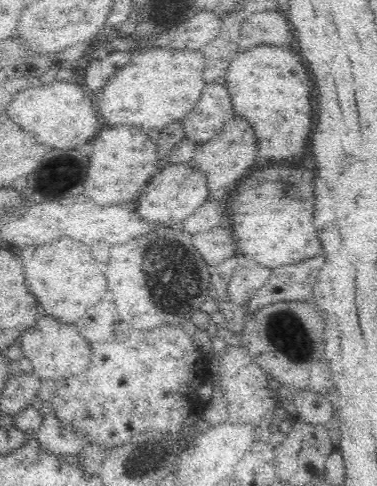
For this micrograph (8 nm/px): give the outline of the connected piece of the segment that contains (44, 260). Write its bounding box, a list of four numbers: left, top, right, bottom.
[17,240,107,324]

